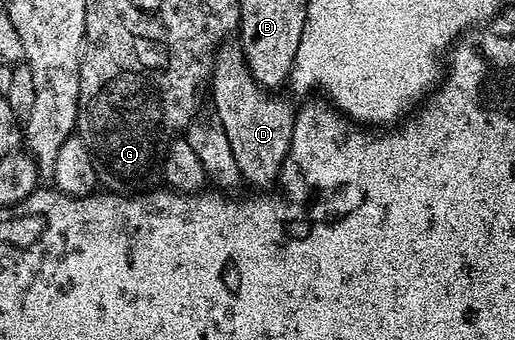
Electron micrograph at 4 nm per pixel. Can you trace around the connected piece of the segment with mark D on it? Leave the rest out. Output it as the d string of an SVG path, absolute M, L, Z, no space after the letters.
M230 45L219 46L214 55L214 68L208 83L208 94L210 90L214 97L212 110L220 116L220 124L224 124L224 133L228 135L232 156L236 156L236 168L242 173L242 182L258 186L254 188L270 188L277 183L278 173L290 151L294 114L250 75L241 45Z

